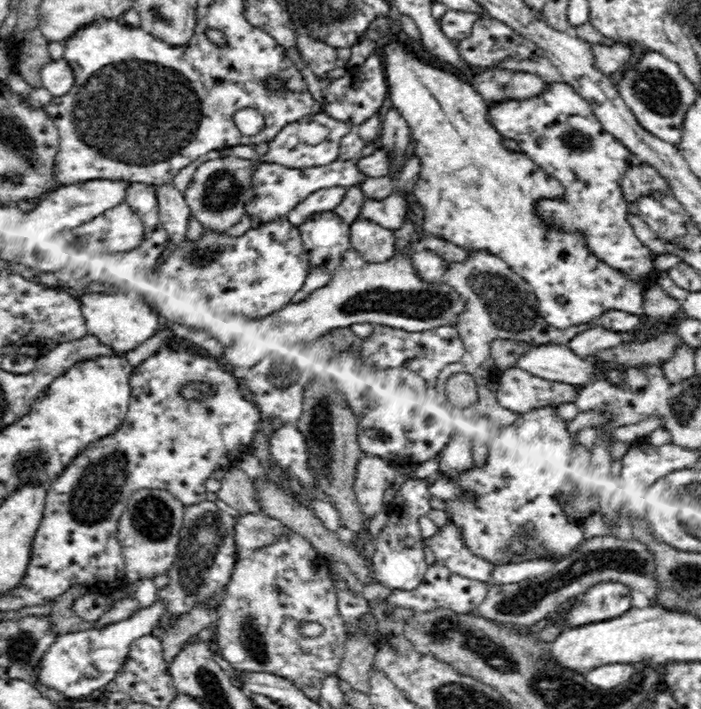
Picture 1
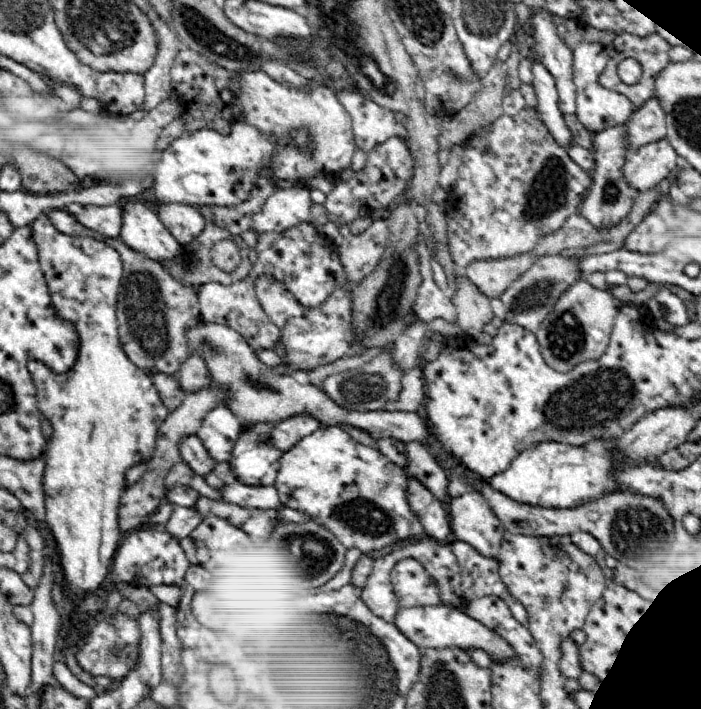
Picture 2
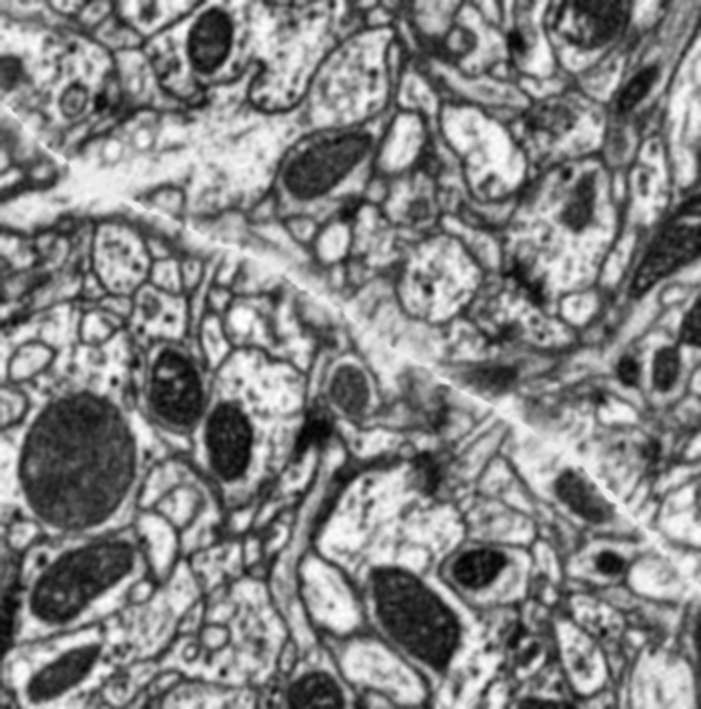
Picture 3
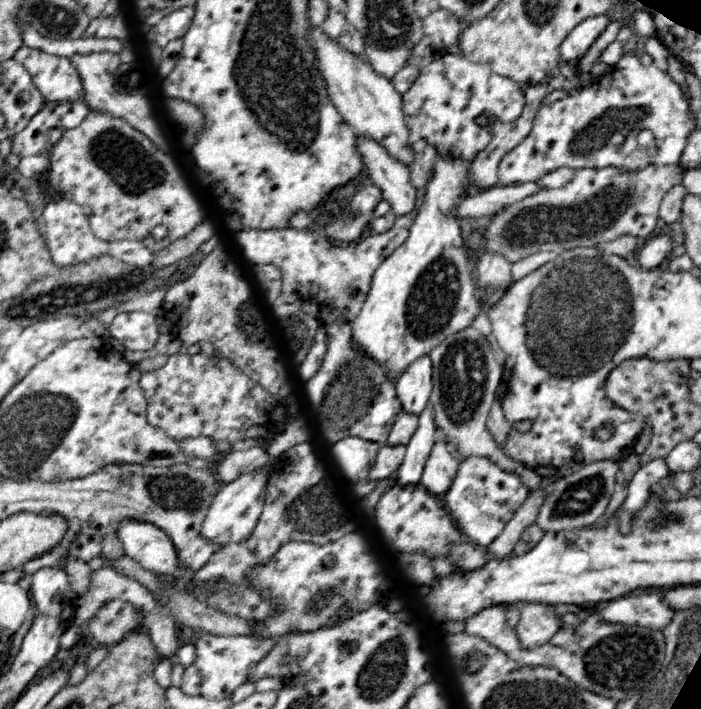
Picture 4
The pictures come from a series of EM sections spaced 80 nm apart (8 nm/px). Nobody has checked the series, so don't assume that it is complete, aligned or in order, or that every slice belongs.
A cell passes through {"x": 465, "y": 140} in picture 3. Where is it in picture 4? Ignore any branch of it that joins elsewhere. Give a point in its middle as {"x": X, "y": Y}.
{"x": 147, "y": 546}

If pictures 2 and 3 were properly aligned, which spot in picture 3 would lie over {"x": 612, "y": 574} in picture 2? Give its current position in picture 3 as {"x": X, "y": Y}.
{"x": 263, "y": 692}

